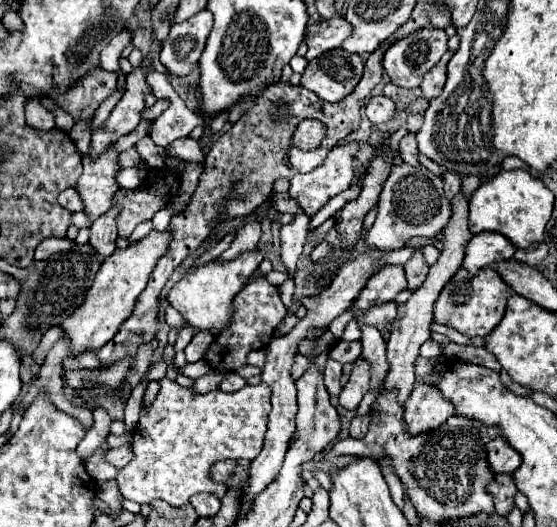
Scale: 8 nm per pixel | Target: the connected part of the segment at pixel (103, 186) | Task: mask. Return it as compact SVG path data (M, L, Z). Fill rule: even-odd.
M112 144L96 158L92 158L90 152L82 156L84 172L76 188L82 194L84 210L90 220L102 216L112 206L112 198L120 190L120 184L116 182L116 174L120 172L118 156L120 152Z

